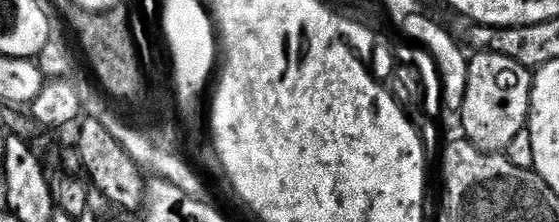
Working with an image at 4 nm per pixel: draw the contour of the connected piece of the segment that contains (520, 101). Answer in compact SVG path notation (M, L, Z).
M479 50L474 55L467 62L463 109L457 116L458 119L463 119L462 135L473 147L483 152L499 154L527 127L527 117L531 114L533 72L532 69L513 62L513 58L505 58L505 54Z

